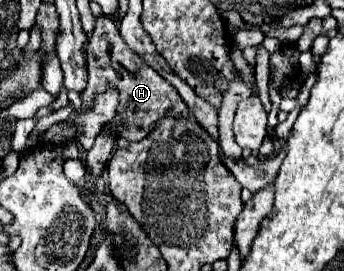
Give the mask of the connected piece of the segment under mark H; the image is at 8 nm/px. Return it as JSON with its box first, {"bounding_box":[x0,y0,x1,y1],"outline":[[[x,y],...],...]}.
{"bounding_box":[75,16,189,142],"outline":[[[95,16],[93,34],[87,42],[87,60],[89,60],[89,84],[81,96],[81,108],[75,110],[75,118],[81,112],[93,108],[95,96],[99,92],[105,92],[107,84],[113,84],[115,90],[119,92],[119,106],[115,114],[123,118],[123,124],[115,126],[113,122],[107,122],[105,128],[109,128],[115,136],[125,138],[129,142],[147,136],[153,130],[153,124],[163,116],[189,116],[189,110],[185,108],[185,102],[181,100],[177,90],[125,44],[125,40],[119,34],[119,28],[107,16]]]}

